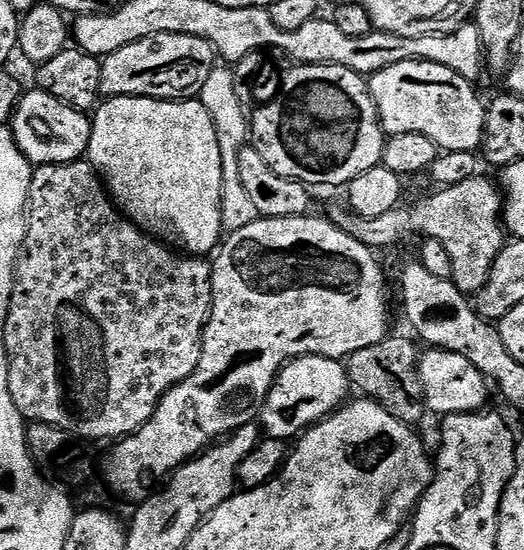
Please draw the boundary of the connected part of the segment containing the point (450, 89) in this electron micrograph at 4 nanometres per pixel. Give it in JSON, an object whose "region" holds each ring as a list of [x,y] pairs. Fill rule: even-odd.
{"region":[[[422,59],[390,65],[368,79],[368,91],[376,102],[385,136],[422,133],[422,137],[430,137],[444,153],[481,150],[488,113],[485,100],[480,100],[472,87],[475,87],[473,80],[460,76],[454,69]]]}

